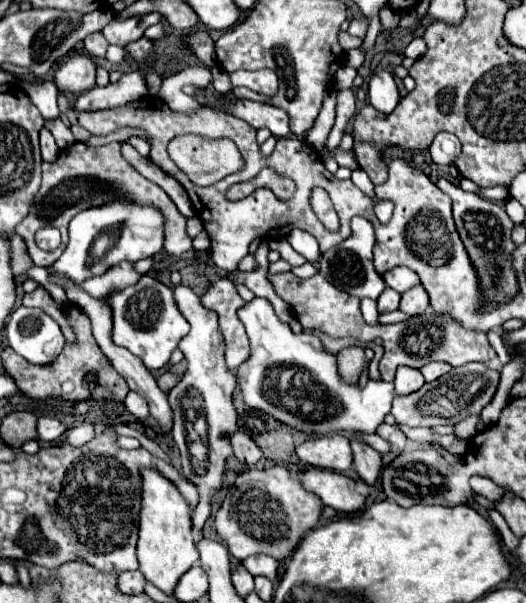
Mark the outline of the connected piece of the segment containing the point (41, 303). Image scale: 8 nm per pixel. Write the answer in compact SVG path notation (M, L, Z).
M37 288L35 292L25 294L25 296L23 296L23 306L33 306L33 308L39 308L39 310L47 312L51 318L53 318L53 314L55 314L55 320L61 324L61 330L63 330L65 338L73 340L73 332L71 332L69 324L67 324L67 322L65 322L65 318L63 318L63 310L55 304L55 300L49 296L49 292L47 292L45 288Z

